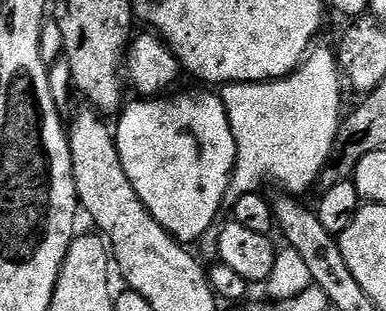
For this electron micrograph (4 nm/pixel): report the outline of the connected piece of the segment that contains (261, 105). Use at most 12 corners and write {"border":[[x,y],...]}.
{"border":[[336,54],[223,91],[240,158],[289,193],[320,180],[343,118]]}

